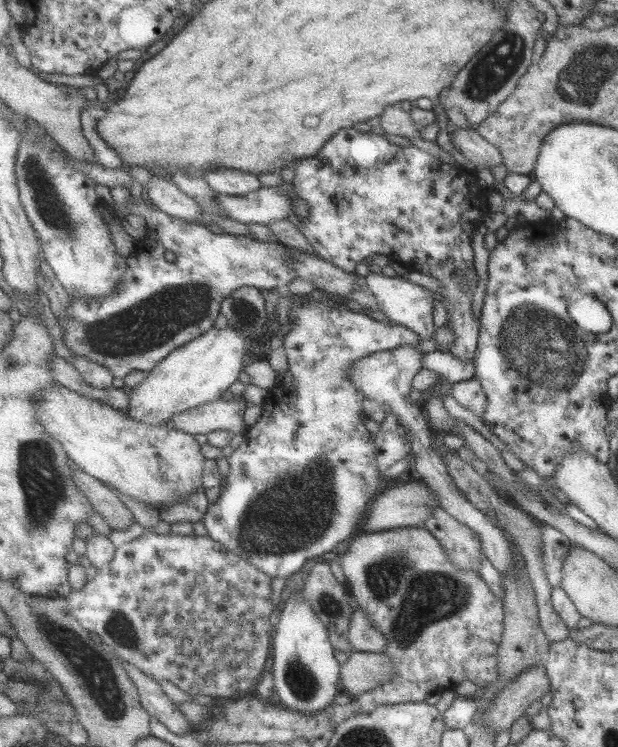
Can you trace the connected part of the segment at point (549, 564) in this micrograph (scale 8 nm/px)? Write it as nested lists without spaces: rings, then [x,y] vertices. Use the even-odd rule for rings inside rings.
[[[541,523],[543,530],[543,551],[545,553],[545,578],[549,582],[549,586],[555,588],[561,582],[561,567],[573,544],[561,534],[559,530],[555,530],[552,526]]]

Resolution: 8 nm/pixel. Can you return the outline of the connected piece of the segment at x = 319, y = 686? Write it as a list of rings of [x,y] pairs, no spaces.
[[[302,589],[288,593],[276,623],[272,668],[281,705],[303,713],[324,711],[339,695],[342,673],[342,664],[335,658],[336,648],[331,642],[330,630],[303,596]]]

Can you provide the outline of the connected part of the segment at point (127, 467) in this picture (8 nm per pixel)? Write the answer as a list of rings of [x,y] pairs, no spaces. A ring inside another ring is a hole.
[[[53,383],[36,398],[36,414],[85,472],[153,508],[187,501],[204,486],[205,455],[197,436],[167,426],[135,422],[125,411]]]

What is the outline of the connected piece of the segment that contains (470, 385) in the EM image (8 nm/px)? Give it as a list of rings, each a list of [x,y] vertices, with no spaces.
[[[473,376],[471,380],[454,383],[451,396],[483,421],[489,400],[479,377]]]

